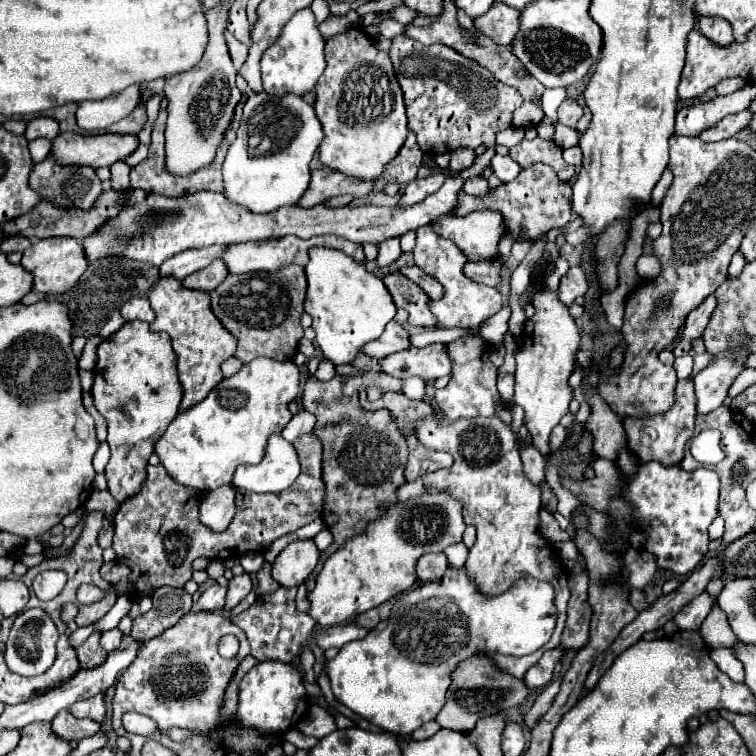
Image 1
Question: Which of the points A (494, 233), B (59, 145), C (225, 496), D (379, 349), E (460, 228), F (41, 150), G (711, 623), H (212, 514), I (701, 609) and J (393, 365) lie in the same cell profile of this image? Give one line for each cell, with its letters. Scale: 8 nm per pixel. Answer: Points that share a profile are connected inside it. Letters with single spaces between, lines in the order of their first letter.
A E
B
C H
D
F
G
I
J

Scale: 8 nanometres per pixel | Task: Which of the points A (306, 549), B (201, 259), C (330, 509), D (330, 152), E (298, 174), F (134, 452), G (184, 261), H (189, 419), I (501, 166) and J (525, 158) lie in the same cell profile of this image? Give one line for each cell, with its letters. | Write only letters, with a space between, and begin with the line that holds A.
A
B G
C
D
E
F
H
I
J

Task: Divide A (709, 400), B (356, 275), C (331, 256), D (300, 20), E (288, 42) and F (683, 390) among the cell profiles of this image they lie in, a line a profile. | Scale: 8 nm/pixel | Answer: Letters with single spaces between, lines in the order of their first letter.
A
B C
D E
F

